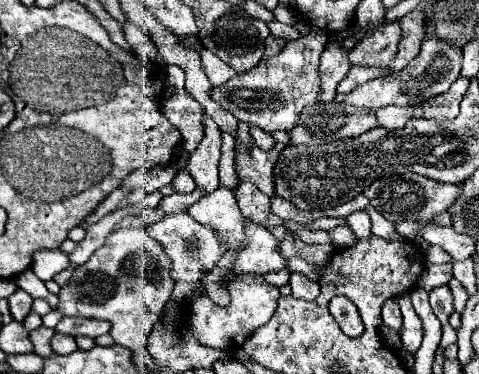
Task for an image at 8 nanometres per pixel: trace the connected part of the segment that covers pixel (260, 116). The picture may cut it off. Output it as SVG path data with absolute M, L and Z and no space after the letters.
M312 28L307 36L287 42L281 54L261 60L249 72L229 80L229 84L215 86L211 96L241 122L259 126L265 132L289 132L297 126L303 108L321 104L321 78L317 68L319 56L325 50L325 42L328 42L327 32Z

